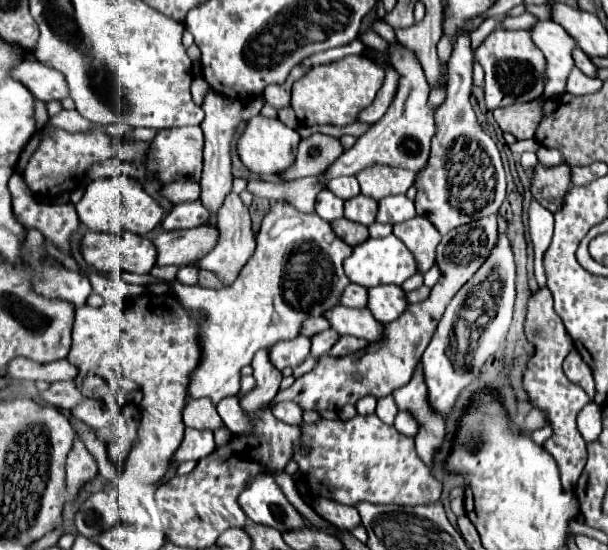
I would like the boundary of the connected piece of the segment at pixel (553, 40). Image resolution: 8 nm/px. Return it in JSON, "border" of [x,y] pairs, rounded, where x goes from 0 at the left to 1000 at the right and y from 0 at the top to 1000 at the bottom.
{"border":[[[890,36],[873,47],[873,73],[900,105],[900,145],[893,175],[910,178],[926,171],[933,138],[946,120],[939,109],[939,91],[946,87],[946,76],[910,36]]]}

